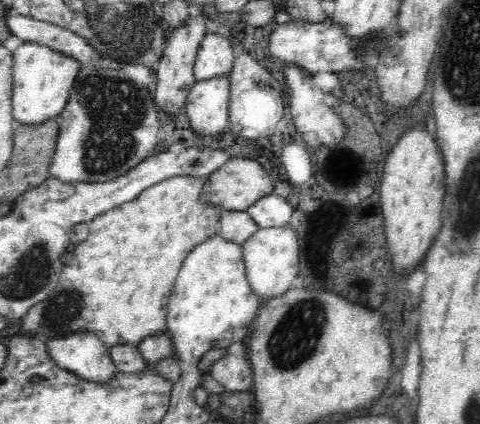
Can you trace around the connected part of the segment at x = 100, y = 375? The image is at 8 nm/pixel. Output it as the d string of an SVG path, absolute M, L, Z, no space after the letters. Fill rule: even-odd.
M71 331L45 339L45 349L51 360L60 368L81 379L106 383L115 375L109 350L90 331Z

